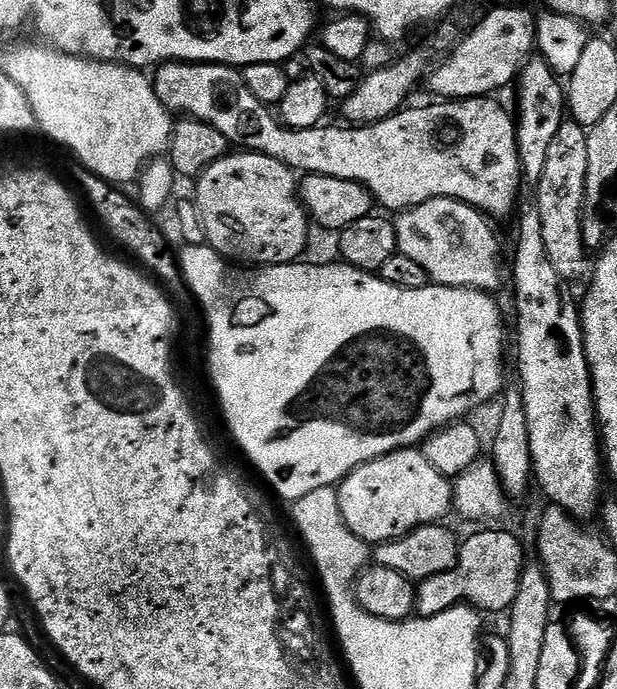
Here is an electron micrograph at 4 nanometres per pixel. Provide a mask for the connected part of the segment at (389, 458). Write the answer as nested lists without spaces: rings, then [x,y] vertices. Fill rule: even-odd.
[[[419,447],[403,448],[385,456],[376,456],[370,462],[358,466],[345,480],[341,480],[336,488],[336,497],[340,513],[344,519],[345,529],[352,532],[369,546],[385,544],[391,540],[402,538],[416,528],[443,521],[444,515],[454,508],[454,484],[447,476],[443,476],[430,462],[426,462],[423,451]]]

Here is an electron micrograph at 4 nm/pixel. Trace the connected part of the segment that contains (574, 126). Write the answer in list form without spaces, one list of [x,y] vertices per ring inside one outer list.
[[[565,120],[562,126],[558,128],[558,132],[554,134],[553,141],[550,142],[549,151],[546,153],[545,169],[542,170],[542,176],[539,179],[539,186],[536,188],[536,205],[538,206],[539,217],[542,223],[542,238],[545,239],[546,254],[549,255],[550,266],[557,271],[558,276],[566,282],[572,282],[572,280],[578,280],[583,275],[587,275],[590,268],[590,260],[587,260],[586,254],[588,254],[584,238],[581,234],[581,218],[583,216],[584,209],[584,196],[585,196],[585,182],[586,172],[589,169],[589,142],[588,135],[585,127],[576,123],[573,120]]]

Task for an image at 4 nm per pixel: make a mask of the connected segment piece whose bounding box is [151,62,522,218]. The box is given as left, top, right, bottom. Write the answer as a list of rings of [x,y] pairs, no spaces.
[[[165,62],[155,69],[154,75],[151,77],[152,89],[156,91],[158,102],[162,102],[162,106],[167,108],[169,113],[183,114],[185,117],[201,120],[206,126],[214,126],[214,130],[218,130],[218,134],[222,134],[228,140],[229,145],[235,146],[240,150],[250,152],[261,152],[270,158],[278,158],[278,162],[282,162],[286,167],[295,170],[300,174],[311,174],[314,176],[329,176],[330,178],[346,178],[350,182],[358,182],[362,187],[367,188],[377,205],[380,204],[392,214],[399,214],[414,208],[427,200],[436,197],[444,197],[446,199],[454,199],[462,203],[469,204],[480,213],[488,218],[494,216],[513,215],[514,209],[518,204],[520,194],[520,182],[522,173],[520,170],[520,155],[518,154],[518,146],[516,145],[516,125],[513,117],[500,104],[495,104],[495,99],[487,96],[472,96],[468,100],[450,100],[447,102],[432,102],[436,104],[428,104],[425,108],[405,107],[403,110],[394,113],[393,116],[387,116],[385,120],[379,120],[377,124],[367,126],[343,126],[344,128],[328,128],[329,126],[321,126],[311,128],[310,130],[293,130],[285,128],[281,125],[279,119],[270,113],[269,105],[258,102],[258,98],[254,98],[254,94],[250,94],[250,90],[246,90],[246,82],[243,75],[237,69],[227,64],[190,64],[187,62]]]

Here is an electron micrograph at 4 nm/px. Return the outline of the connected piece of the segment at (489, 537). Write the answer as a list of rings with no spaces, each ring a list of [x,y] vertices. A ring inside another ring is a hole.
[[[481,529],[474,536],[463,539],[459,545],[459,558],[454,568],[417,583],[415,613],[421,619],[434,617],[462,603],[484,614],[505,613],[511,607],[511,593],[520,580],[523,565],[522,550],[514,539],[509,538],[504,532]]]

